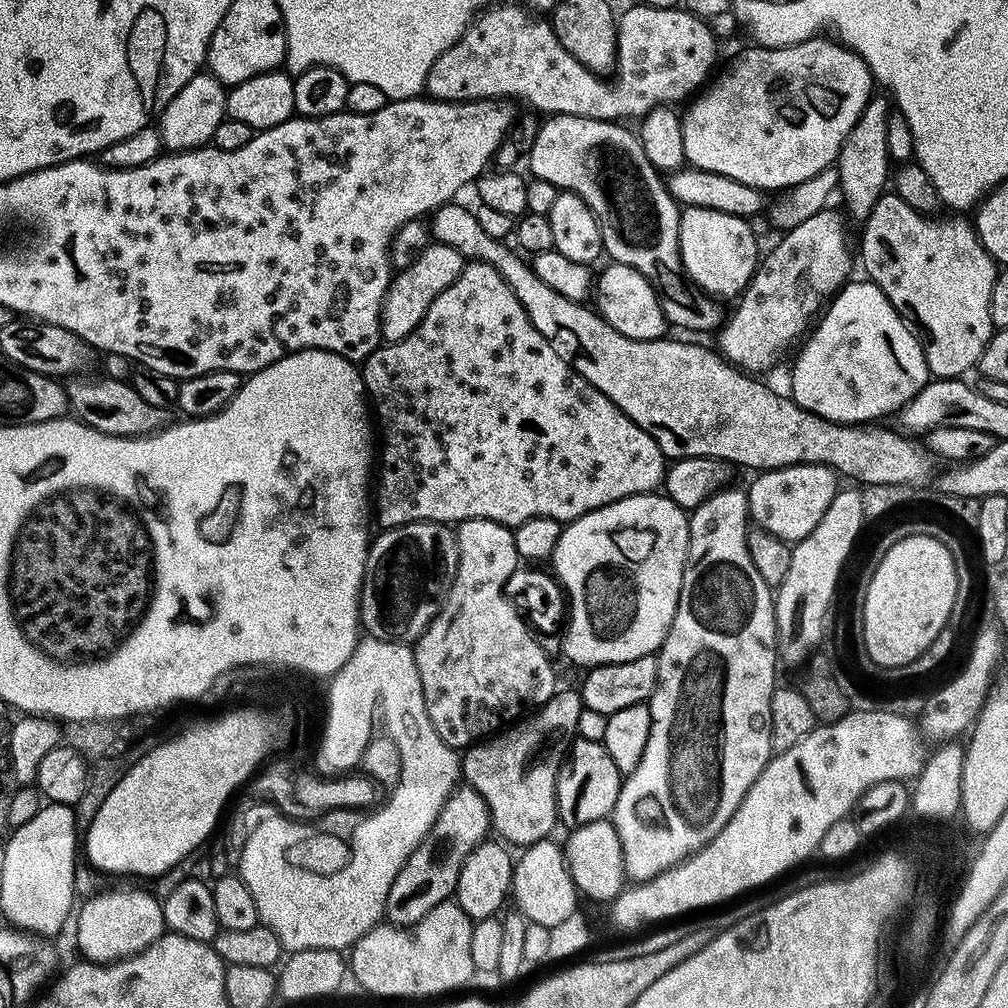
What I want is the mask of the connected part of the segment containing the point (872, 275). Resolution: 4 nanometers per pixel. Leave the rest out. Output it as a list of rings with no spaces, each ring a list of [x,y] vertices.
[[[883,194],[877,200],[869,218],[862,224],[864,233],[860,236],[860,252],[858,248],[858,260],[864,263],[867,279],[876,284],[882,290],[882,294],[886,294],[886,298],[894,306],[894,310],[903,320],[908,321],[909,325],[918,333],[920,342],[924,346],[924,357],[928,363],[929,373],[933,377],[942,380],[955,380],[963,377],[964,372],[968,372],[977,367],[980,363],[980,355],[986,346],[986,342],[991,338],[994,331],[992,323],[990,322],[990,294],[994,290],[994,282],[996,281],[996,274],[998,265],[992,256],[982,246],[982,242],[978,238],[975,227],[971,223],[968,224],[964,220],[936,220],[940,218],[933,218],[932,216],[923,216],[920,212],[916,212],[910,205],[908,205],[902,197],[895,194]]]

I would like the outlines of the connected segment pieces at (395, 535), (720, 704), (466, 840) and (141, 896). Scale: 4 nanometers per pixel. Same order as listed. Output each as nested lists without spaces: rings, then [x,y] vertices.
[[[429,520],[422,522],[414,522],[413,524],[403,524],[401,528],[389,528],[379,533],[381,536],[371,541],[368,550],[368,564],[364,567],[364,581],[360,587],[360,622],[363,631],[369,636],[378,638],[379,640],[389,640],[390,642],[398,642],[399,644],[411,645],[415,640],[428,629],[430,622],[440,613],[444,607],[444,598],[452,588],[452,583],[456,577],[456,567],[458,566],[458,542],[456,541],[455,531],[447,524],[435,524]]]
[[[725,486],[720,491],[714,493],[713,496],[708,497],[699,504],[697,508],[691,509],[688,517],[688,561],[684,567],[684,577],[682,578],[682,590],[678,598],[678,610],[674,614],[674,622],[672,628],[666,634],[663,644],[658,649],[656,661],[658,662],[658,678],[656,679],[656,692],[672,692],[672,701],[668,704],[668,713],[664,716],[664,721],[660,724],[660,712],[653,710],[650,714],[650,739],[646,742],[646,750],[642,750],[642,758],[638,762],[638,766],[633,772],[627,773],[623,777],[620,793],[618,794],[618,802],[614,806],[611,814],[612,825],[616,828],[618,838],[622,842],[622,854],[624,855],[624,871],[627,879],[632,882],[643,882],[655,878],[656,875],[662,874],[668,868],[674,867],[688,859],[689,856],[696,855],[697,852],[703,850],[705,846],[716,837],[722,830],[722,826],[726,826],[726,822],[730,822],[730,818],[734,814],[734,810],[738,810],[738,806],[746,798],[746,794],[750,790],[750,786],[754,786],[754,782],[761,776],[762,770],[768,765],[773,755],[774,749],[772,746],[772,698],[773,694],[778,687],[776,681],[776,664],[778,665],[778,637],[776,634],[776,605],[774,603],[774,592],[769,584],[762,578],[762,574],[758,574],[758,569],[755,568],[754,562],[750,558],[750,550],[748,549],[748,533],[750,531],[750,513],[748,510],[748,497],[743,491],[740,492],[731,486]]]
[[[468,785],[457,787],[443,804],[434,826],[403,864],[390,886],[385,919],[391,924],[408,927],[418,923],[441,901],[449,899],[455,891],[466,857],[487,839],[490,829],[488,804],[482,796]]]
[[[124,888],[121,892],[100,892],[93,900],[82,904],[74,916],[76,944],[84,955],[81,957],[93,964],[112,964],[116,960],[137,956],[141,950],[150,947],[165,935],[163,903],[140,888]]]

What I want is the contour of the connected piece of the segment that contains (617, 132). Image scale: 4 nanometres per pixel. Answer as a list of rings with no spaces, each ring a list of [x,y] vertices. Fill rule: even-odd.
[[[553,115],[536,132],[532,149],[528,152],[528,168],[537,180],[553,184],[557,190],[578,194],[586,202],[602,230],[602,242],[609,261],[634,266],[655,288],[658,289],[664,317],[673,329],[685,328],[688,332],[712,332],[723,325],[726,312],[720,309],[721,301],[700,291],[684,274],[684,263],[680,261],[680,214],[681,205],[668,192],[667,183],[661,173],[646,158],[639,135],[620,122],[595,120],[589,116]]]

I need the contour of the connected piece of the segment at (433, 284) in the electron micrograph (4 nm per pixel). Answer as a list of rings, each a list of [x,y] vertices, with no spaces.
[[[429,243],[418,258],[410,266],[399,269],[393,275],[392,284],[388,287],[388,293],[384,299],[384,305],[380,311],[380,335],[389,344],[406,338],[422,322],[424,315],[430,310],[430,304],[462,274],[466,261],[458,250],[454,250],[445,244]]]

